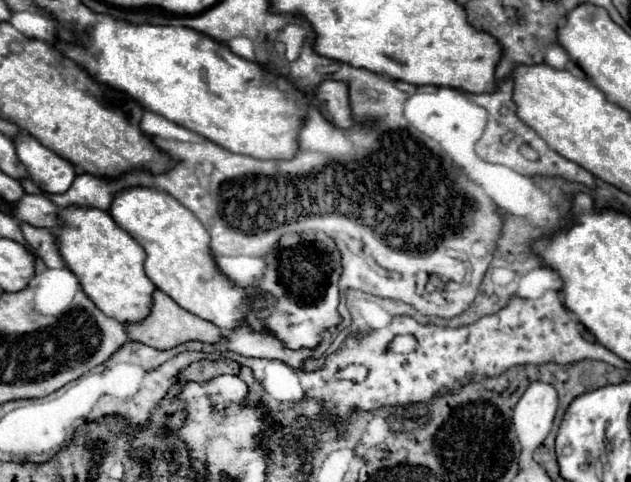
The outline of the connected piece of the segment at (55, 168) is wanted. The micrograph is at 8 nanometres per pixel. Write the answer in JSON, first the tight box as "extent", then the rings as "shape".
{"extent":[16,135,76,193],"shape":[[[30,135],[16,137],[18,159],[30,173],[30,179],[46,193],[66,193],[76,179],[76,169],[70,161],[46,149]]]}

